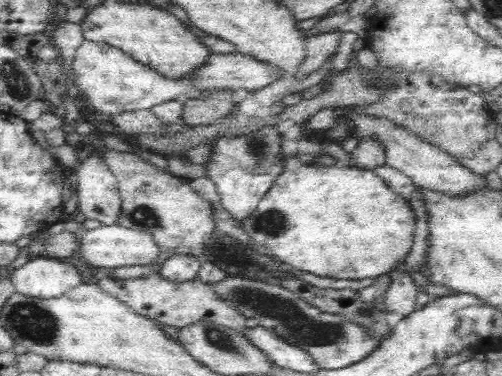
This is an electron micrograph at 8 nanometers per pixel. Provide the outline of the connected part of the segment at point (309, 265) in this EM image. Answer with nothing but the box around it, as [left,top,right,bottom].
[241,165,416,280]

